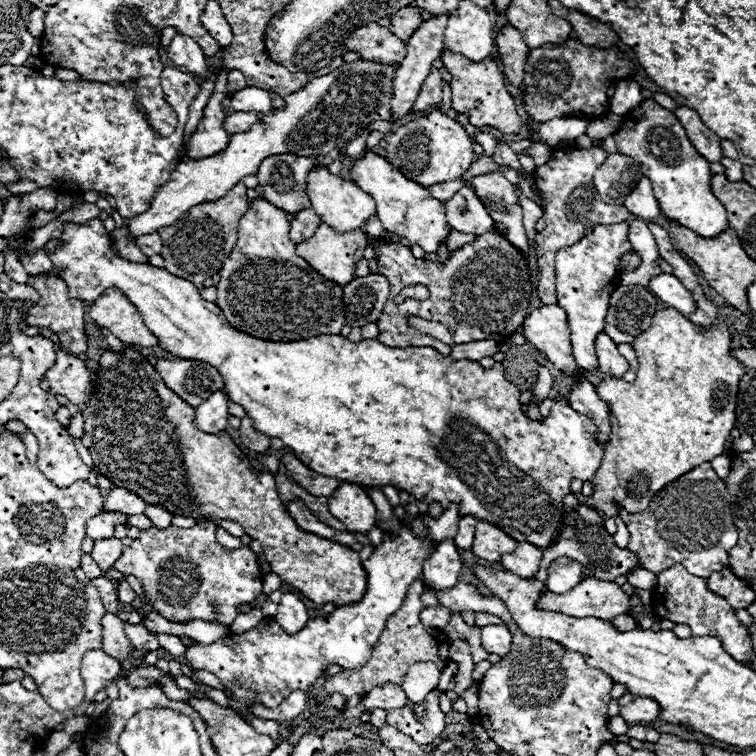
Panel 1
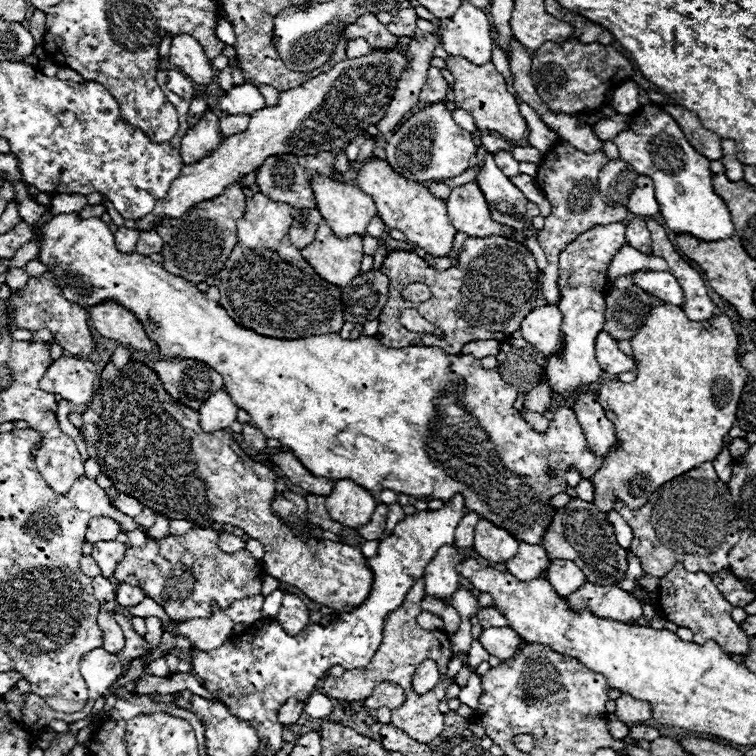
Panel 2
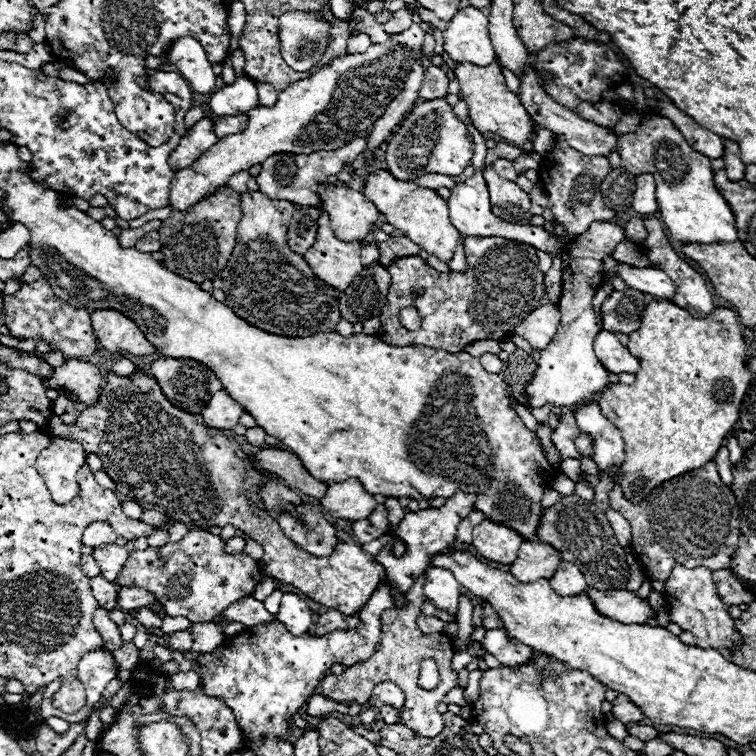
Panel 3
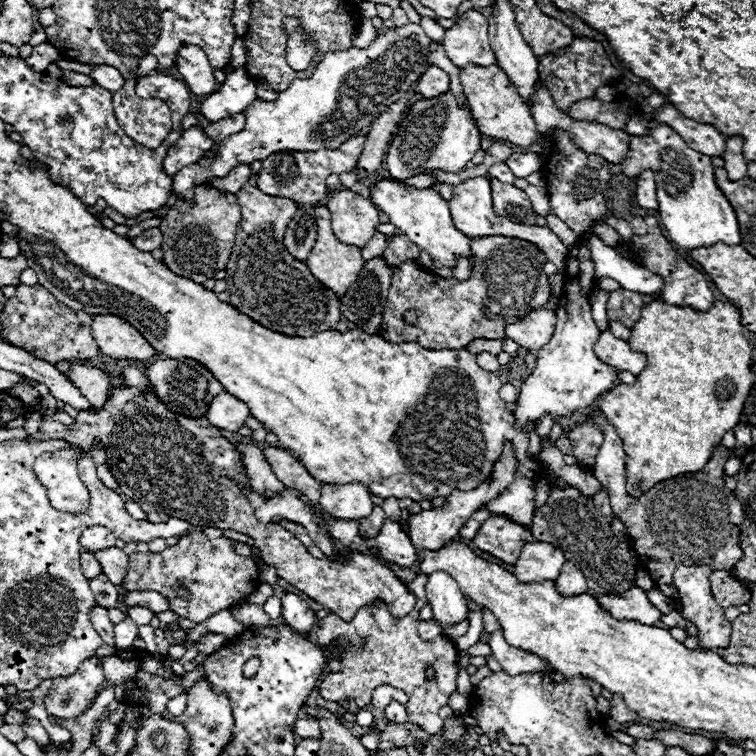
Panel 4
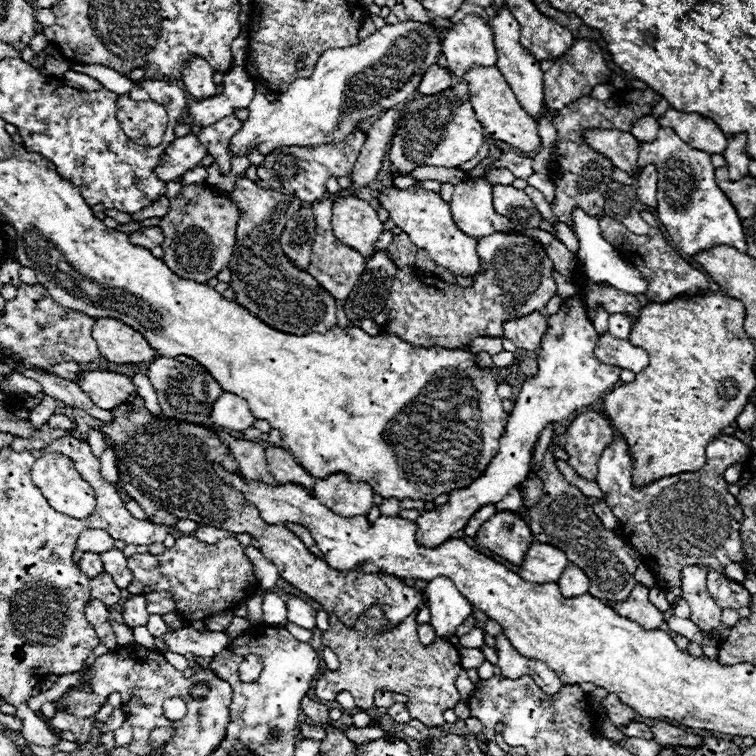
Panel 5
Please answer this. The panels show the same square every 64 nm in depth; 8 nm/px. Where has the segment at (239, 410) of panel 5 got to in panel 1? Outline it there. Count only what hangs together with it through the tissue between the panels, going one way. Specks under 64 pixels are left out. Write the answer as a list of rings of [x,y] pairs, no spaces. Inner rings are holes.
[[[222,390],[210,394],[210,398],[196,408],[196,426],[204,432],[222,432],[228,426],[228,402],[230,398]]]

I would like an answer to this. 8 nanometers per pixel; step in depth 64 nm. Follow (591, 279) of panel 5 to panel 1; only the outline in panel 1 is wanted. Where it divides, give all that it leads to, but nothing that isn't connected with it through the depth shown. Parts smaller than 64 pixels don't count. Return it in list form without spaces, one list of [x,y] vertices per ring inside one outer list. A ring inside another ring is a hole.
[[[662,272],[650,280],[648,288],[656,298],[660,298],[664,304],[680,310],[684,316],[694,312],[694,302],[692,302],[690,292],[682,286],[682,282],[676,276]]]

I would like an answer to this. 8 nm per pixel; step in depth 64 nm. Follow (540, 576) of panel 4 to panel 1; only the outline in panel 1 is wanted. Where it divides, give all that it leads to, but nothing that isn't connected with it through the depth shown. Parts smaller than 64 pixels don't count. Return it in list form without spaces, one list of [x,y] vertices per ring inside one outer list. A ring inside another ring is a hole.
[[[518,542],[514,554],[502,556],[500,564],[510,570],[518,578],[532,578],[542,562],[542,550],[538,546],[530,546],[528,542]]]

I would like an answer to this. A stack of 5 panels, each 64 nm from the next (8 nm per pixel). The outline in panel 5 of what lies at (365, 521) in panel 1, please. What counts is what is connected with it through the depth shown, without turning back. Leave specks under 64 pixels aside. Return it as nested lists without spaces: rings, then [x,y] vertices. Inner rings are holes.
[[[346,474],[314,478],[314,496],[342,516],[366,516],[374,506],[374,490],[368,482],[350,480]]]

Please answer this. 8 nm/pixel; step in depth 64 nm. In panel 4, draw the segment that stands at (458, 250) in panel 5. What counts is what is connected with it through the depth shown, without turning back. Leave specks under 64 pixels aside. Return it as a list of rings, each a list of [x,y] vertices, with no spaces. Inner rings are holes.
[[[380,180],[376,188],[372,190],[372,202],[388,214],[390,224],[394,224],[414,244],[418,244],[424,252],[428,252],[432,260],[440,262],[446,268],[454,268],[458,256],[468,258],[472,262],[472,250],[470,250],[472,240],[454,226],[450,210],[448,210],[448,202],[436,190],[432,188],[418,190],[404,182]]]

